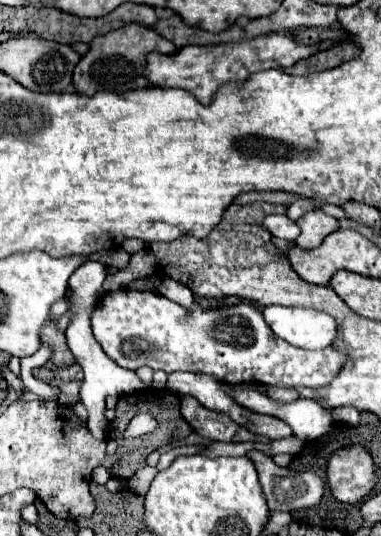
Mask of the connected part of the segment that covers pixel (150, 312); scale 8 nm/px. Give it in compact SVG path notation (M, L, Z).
M121 288L121 290L101 296L91 316L91 326L95 332L95 340L101 344L103 352L115 364L127 370L149 366L153 370L163 370L167 374L169 372L209 374L223 384L263 384L263 386L275 386L275 388L295 388L295 386L321 388L321 386L327 386L345 364L345 354L337 350L335 346L327 346L323 350L313 352L313 350L295 348L287 344L285 340L277 338L267 326L267 322L263 320L261 310L251 302L239 302L235 306L203 310L199 302L195 300L195 306L191 310L185 310L183 306L167 300L161 294L149 292L149 290L139 292L131 288Z

